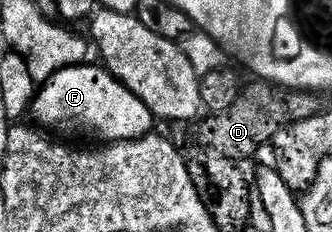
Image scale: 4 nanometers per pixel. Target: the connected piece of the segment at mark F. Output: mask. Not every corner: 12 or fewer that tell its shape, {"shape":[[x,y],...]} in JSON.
{"shape":[[99,64],[71,65],[30,108],[100,143],[153,132],[146,103]]}

